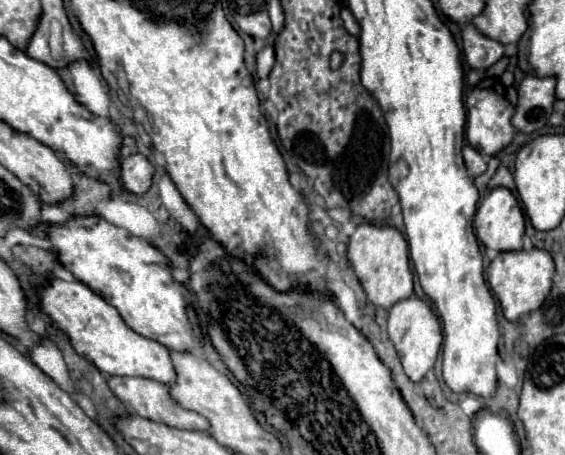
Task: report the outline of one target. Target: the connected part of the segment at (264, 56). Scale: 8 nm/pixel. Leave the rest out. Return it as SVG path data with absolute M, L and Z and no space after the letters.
M270 44L264 46L264 50L258 52L256 60L258 60L258 78L268 78L270 70L274 66L274 48Z

